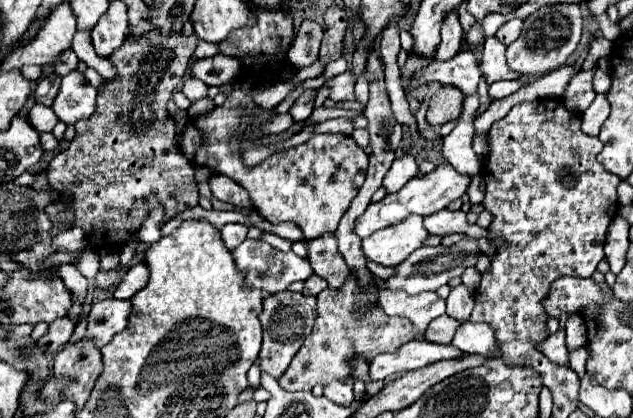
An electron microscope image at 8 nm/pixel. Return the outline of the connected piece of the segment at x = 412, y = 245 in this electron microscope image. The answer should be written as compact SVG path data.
M407 216L403 224L383 228L363 240L363 254L367 260L381 266L399 266L411 252L423 246L427 238L421 216Z

